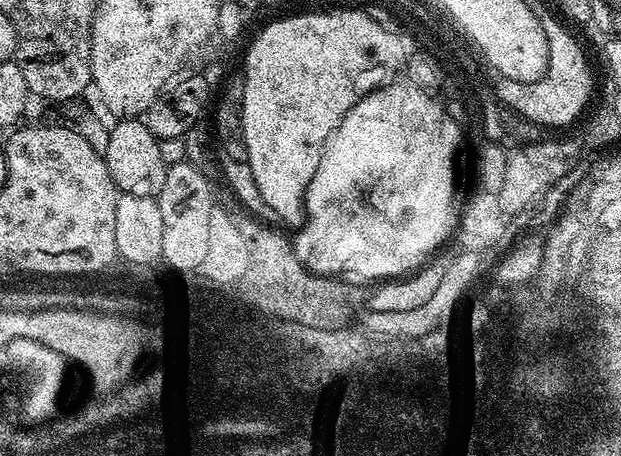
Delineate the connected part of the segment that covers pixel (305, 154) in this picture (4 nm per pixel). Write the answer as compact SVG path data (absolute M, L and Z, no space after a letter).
M338 15L338 16L316 16L307 19L290 20L288 23L276 24L275 27L265 32L263 39L251 41L247 45L248 57L244 60L242 73L245 80L244 103L241 106L242 126L244 127L244 136L246 150L248 151L248 165L254 174L254 182L258 182L258 190L262 190L262 198L276 211L277 217L282 221L296 220L303 221L304 215L304 195L308 193L310 182L314 178L314 170L318 170L318 161L316 155L320 148L320 143L324 141L324 136L332 132L332 124L344 116L344 108L356 100L356 96L366 97L376 83L381 83L389 77L397 65L400 64L401 53L400 43L389 35L389 33L380 32L376 24L369 23L365 16L361 15Z

